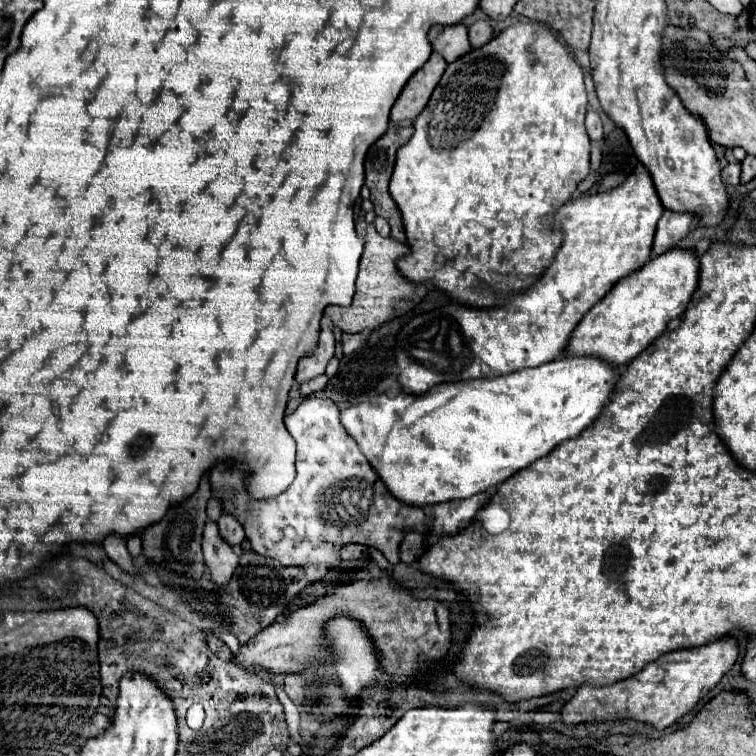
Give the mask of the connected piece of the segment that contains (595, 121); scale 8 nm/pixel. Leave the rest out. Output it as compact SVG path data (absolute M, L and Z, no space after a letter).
M588 110L588 114L586 114L586 130L588 130L588 136L592 142L602 140L602 122L594 110Z

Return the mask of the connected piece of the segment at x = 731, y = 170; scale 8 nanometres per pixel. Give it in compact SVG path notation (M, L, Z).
M736 162L736 164L728 164L726 168L722 168L722 180L724 184L732 184L732 186L740 184L740 164Z

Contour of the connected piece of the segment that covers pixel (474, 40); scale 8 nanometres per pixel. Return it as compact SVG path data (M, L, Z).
M478 20L478 22L474 22L474 24L468 28L468 32L470 32L470 44L472 44L474 48L484 46L484 44L490 42L492 36L494 36L494 30L492 30L492 26L490 26L488 20Z

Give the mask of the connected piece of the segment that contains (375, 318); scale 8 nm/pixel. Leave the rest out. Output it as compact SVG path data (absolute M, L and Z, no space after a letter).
M372 224L366 228L366 244L364 254L360 258L360 272L356 278L356 294L348 308L328 306L326 316L332 320L336 328L342 332L360 332L364 328L378 328L388 320L394 320L398 316L404 316L408 310L412 310L424 296L426 296L426 284L422 282L410 282L404 278L396 266L398 258L410 254L410 246L396 242L394 238L382 238Z

